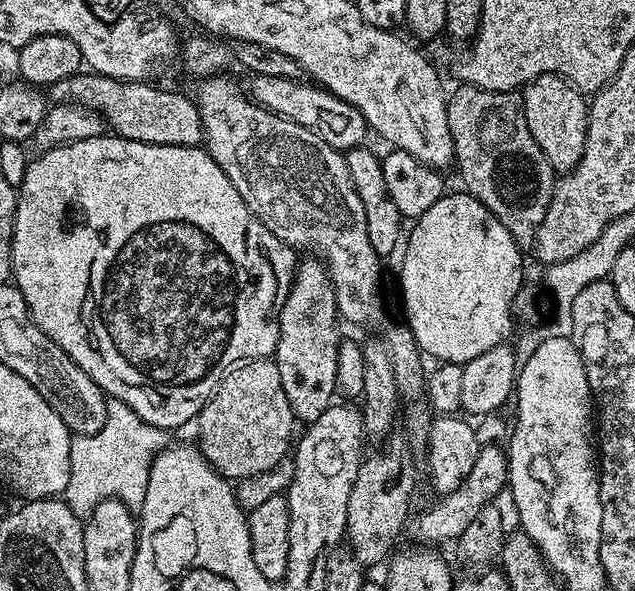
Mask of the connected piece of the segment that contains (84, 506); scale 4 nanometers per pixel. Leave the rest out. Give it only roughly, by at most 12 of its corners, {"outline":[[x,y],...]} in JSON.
{"outline":[[108,399],[97,434],[72,435],[65,499],[143,507],[168,433]]}

